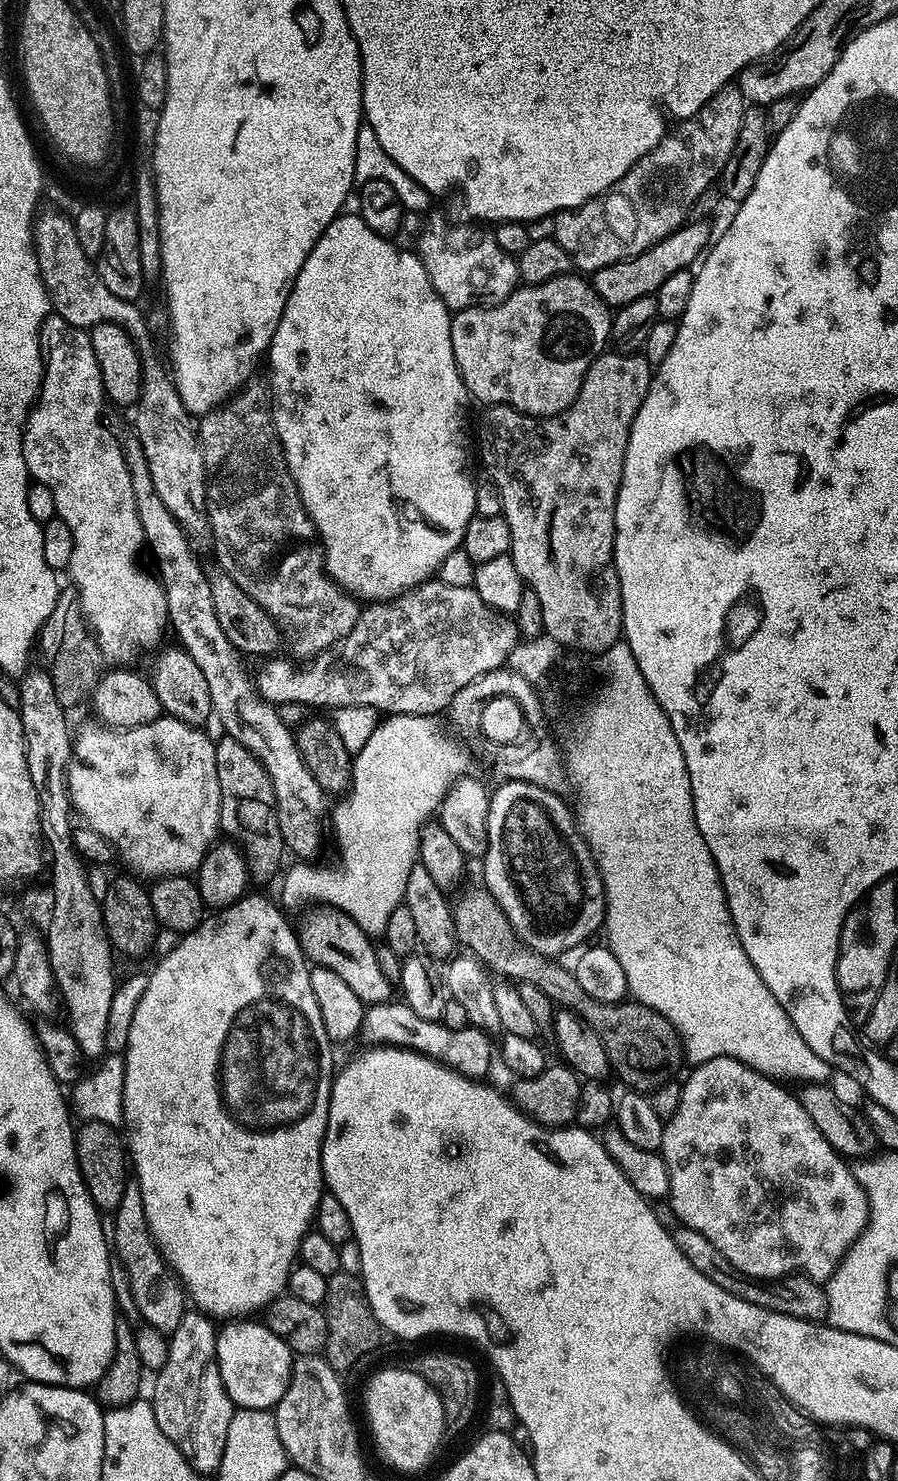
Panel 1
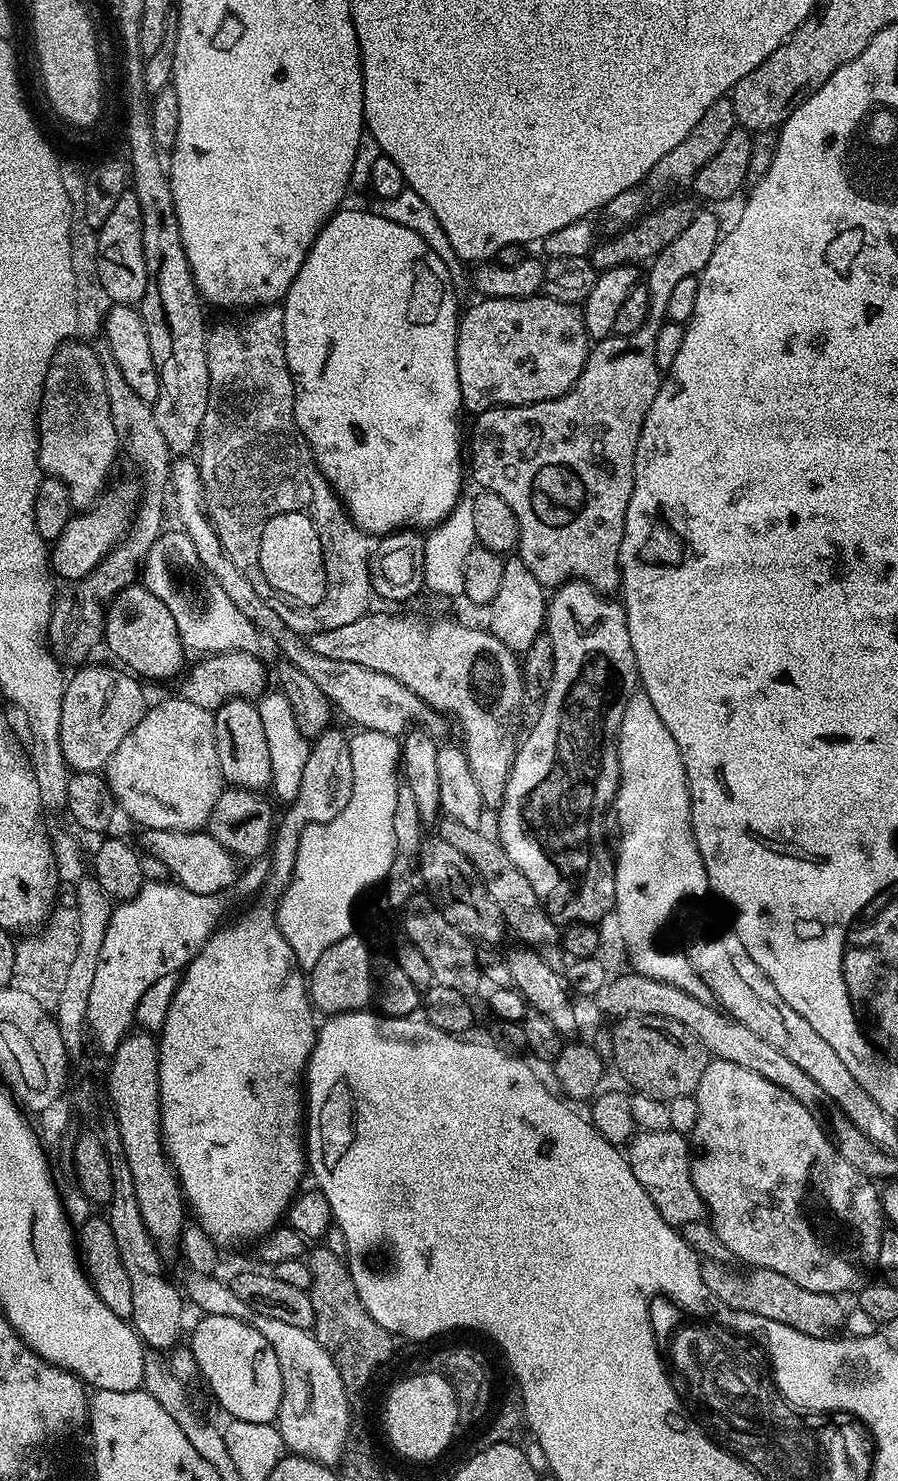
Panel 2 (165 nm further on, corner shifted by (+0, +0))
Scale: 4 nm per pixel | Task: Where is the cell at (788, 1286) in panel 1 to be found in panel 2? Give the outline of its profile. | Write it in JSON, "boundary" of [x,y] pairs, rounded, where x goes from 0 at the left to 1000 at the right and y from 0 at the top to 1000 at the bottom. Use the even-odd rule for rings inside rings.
{"boundary":[[[787,850],[780,854],[782,866],[786,866],[790,876],[794,878],[803,878],[808,882],[807,884],[844,887],[849,890],[871,893],[871,895],[880,895],[893,901],[902,901],[906,903],[916,905],[930,903],[934,900],[931,899],[934,897],[937,899],[941,896],[942,883],[931,878],[934,877],[928,873],[898,871],[898,868],[889,868],[889,866],[880,866],[880,863],[871,863],[871,860],[862,860],[862,858],[844,856],[829,858],[823,856],[820,856]]]}

